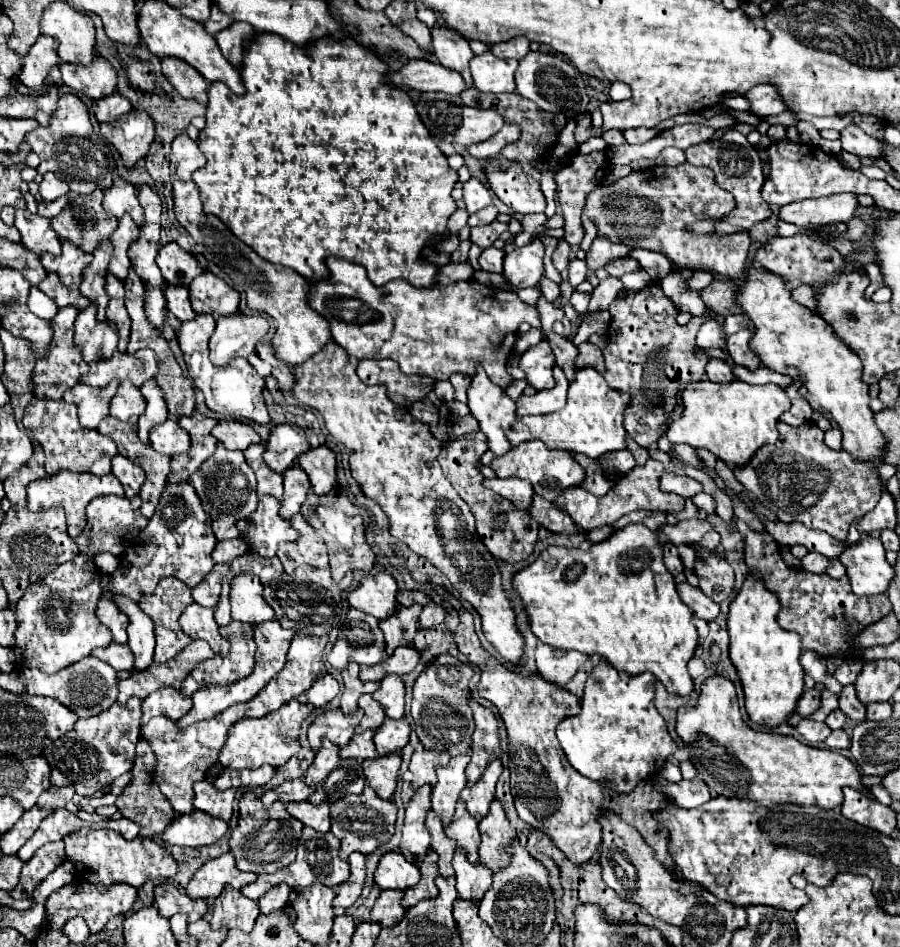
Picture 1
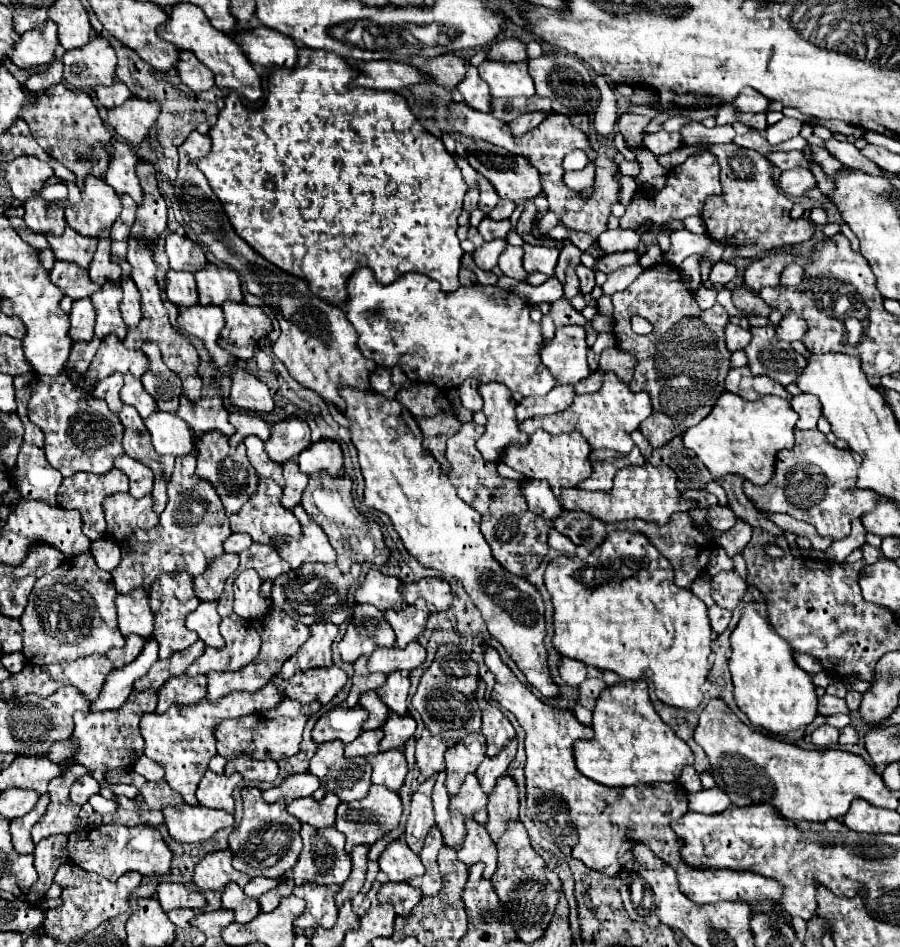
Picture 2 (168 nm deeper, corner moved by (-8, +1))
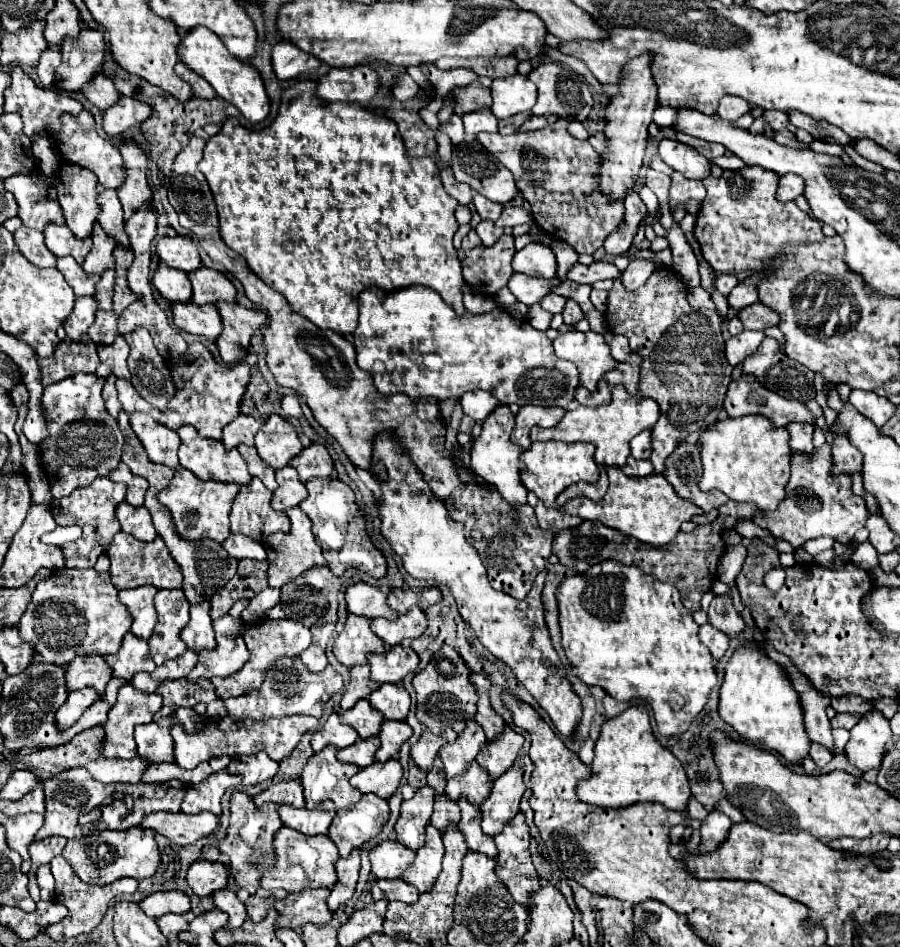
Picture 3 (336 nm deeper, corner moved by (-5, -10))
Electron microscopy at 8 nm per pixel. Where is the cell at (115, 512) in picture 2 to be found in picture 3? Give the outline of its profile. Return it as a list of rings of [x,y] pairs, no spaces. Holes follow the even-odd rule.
[[[122,502],[116,508],[116,518],[118,518],[120,526],[122,526],[122,532],[132,534],[138,540],[150,542],[150,540],[154,540],[158,536],[158,532],[152,526],[150,512],[144,506],[142,508],[134,508],[128,502]]]

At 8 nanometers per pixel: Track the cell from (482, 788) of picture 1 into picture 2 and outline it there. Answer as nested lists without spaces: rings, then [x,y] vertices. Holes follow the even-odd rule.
[[[511,739],[505,743],[505,747],[495,757],[485,757],[479,765],[479,783],[485,789],[485,793],[493,791],[495,781],[507,771],[509,763],[515,759],[517,753],[517,739]]]

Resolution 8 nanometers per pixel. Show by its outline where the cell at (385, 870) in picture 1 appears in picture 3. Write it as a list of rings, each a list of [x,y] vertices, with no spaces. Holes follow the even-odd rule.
[[[386,840],[370,850],[370,862],[376,878],[402,878],[414,862],[414,852],[396,840]]]

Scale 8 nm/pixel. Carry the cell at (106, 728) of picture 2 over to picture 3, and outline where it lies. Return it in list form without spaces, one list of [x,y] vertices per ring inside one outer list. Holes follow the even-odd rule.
[[[126,684],[118,690],[118,700],[114,704],[114,708],[108,714],[108,722],[102,724],[104,728],[104,740],[102,746],[98,748],[100,756],[106,758],[122,758],[122,760],[130,760],[136,756],[136,742],[134,742],[134,726],[138,724],[148,724],[152,722],[154,714],[162,708],[162,698],[158,694],[144,694],[144,692],[136,692],[132,688],[132,684]]]

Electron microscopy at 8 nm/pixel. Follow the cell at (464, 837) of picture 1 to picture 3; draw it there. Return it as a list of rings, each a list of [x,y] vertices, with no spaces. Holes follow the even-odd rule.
[[[472,762],[462,776],[456,776],[450,780],[450,784],[446,784],[446,796],[452,802],[458,802],[462,796],[466,796],[470,804],[480,808],[482,800],[486,800],[486,796],[490,794],[490,788],[492,780],[488,778],[486,770],[482,770],[476,762]]]

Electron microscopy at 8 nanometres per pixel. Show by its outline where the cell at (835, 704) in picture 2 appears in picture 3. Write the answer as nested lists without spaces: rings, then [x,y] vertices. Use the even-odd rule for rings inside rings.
[[[836,714],[832,718],[832,728],[844,728],[844,730],[852,730],[852,726],[860,720],[860,714]]]

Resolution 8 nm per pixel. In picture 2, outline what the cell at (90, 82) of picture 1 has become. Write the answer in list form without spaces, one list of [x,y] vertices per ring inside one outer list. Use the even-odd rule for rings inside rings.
[[[101,35],[91,37],[83,49],[71,49],[63,55],[65,81],[75,89],[111,85],[115,81],[117,57],[109,41]]]

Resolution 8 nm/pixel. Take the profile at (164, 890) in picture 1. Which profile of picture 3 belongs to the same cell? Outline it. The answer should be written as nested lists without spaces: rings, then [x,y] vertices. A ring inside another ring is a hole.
[[[154,892],[140,902],[142,910],[150,918],[160,918],[164,914],[186,914],[190,912],[190,898],[184,892]]]

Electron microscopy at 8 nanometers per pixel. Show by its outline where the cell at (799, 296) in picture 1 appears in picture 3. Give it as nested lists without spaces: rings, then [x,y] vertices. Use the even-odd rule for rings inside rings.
[[[746,166],[752,169],[753,177],[748,170],[723,170],[724,178],[708,176],[704,182],[708,194],[700,206],[698,220],[694,226],[694,236],[702,248],[702,256],[710,262],[716,272],[760,272],[766,268],[766,262],[774,266],[776,254],[782,252],[780,246],[790,242],[818,242],[818,228],[822,240],[822,226],[816,218],[810,218],[796,204],[784,204],[775,198],[775,185],[779,176],[761,166]],[[754,178],[752,182],[751,179]],[[734,180],[742,180],[742,188],[732,194]],[[744,198],[744,200],[740,200]]]

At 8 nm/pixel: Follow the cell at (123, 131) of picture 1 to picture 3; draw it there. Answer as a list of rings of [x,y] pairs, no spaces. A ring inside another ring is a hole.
[[[122,96],[122,100],[104,112],[104,132],[110,138],[122,140],[128,130],[140,128],[152,116],[152,108],[134,98]]]

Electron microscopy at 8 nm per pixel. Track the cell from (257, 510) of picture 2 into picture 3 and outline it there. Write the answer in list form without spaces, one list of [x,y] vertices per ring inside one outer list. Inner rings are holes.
[[[252,478],[250,486],[240,488],[230,514],[232,534],[244,534],[260,544],[266,544],[274,532],[290,532],[290,520],[286,512],[276,512],[270,506],[272,492],[258,480]]]

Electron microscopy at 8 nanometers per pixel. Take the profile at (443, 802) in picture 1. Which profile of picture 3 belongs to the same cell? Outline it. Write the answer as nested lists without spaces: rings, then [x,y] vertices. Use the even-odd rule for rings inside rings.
[[[470,722],[454,744],[446,744],[440,748],[438,756],[444,762],[446,780],[460,776],[466,770],[466,766],[474,762],[478,748],[482,748],[482,742],[486,742],[482,728],[476,722]]]

